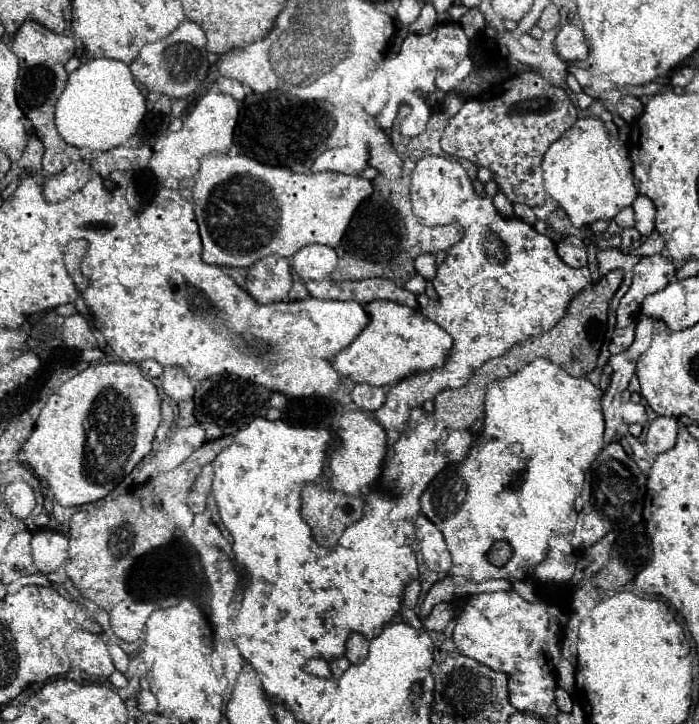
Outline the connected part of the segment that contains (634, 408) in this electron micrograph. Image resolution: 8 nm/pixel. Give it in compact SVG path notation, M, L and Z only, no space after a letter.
M625 402L623 406L623 420L627 424L645 424L647 422L647 412L643 404L633 404L633 402Z

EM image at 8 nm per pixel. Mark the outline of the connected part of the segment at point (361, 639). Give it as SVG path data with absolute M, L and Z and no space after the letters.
M355 632L355 634L351 634L351 638L347 642L347 654L345 656L351 662L359 662L359 660L363 660L367 656L367 650L369 650L369 640L363 634Z

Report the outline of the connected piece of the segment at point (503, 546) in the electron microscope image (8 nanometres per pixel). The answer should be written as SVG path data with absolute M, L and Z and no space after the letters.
M499 540L497 544L493 544L493 548L489 550L489 560L495 566L505 566L505 562L509 560L509 544L505 540Z

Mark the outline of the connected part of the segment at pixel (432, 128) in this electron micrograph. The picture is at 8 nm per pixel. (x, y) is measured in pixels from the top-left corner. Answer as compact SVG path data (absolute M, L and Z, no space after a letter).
M433 110L425 130L419 134L419 136L413 136L413 138L405 138L401 132L399 132L399 122L393 124L391 128L391 142L395 146L395 150L399 152L399 156L405 160L405 164L409 162L409 158L413 160L419 160L423 156L443 156L449 157L445 154L441 148L440 140L443 134L443 128L447 126L449 120L443 118L443 110Z

